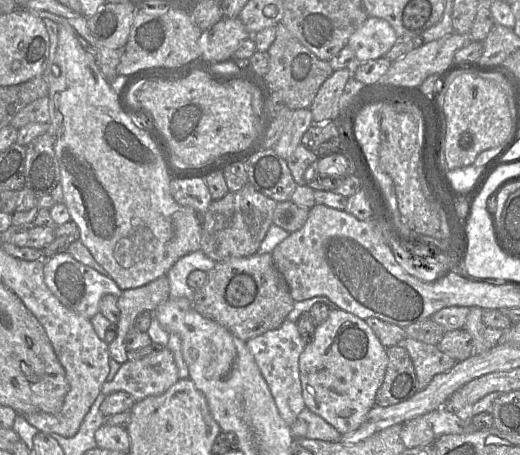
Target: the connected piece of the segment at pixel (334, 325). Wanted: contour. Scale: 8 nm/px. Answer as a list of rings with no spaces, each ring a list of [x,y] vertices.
[[[340,308],[331,309],[328,318],[322,324],[318,324],[313,340],[306,344],[299,358],[300,381],[306,407],[332,425],[341,435],[355,432],[364,422],[368,412],[375,406],[376,393],[384,381],[387,365],[388,356],[386,348],[382,345],[366,321]]]

